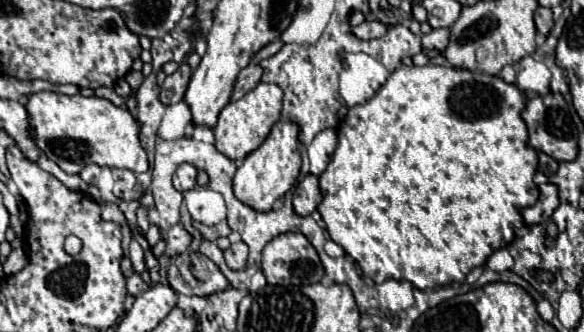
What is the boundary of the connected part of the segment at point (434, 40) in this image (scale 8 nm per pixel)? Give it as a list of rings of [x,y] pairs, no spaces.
[[[432,29],[430,33],[422,35],[422,49],[424,53],[428,51],[444,51],[448,45],[450,31],[448,29]]]

